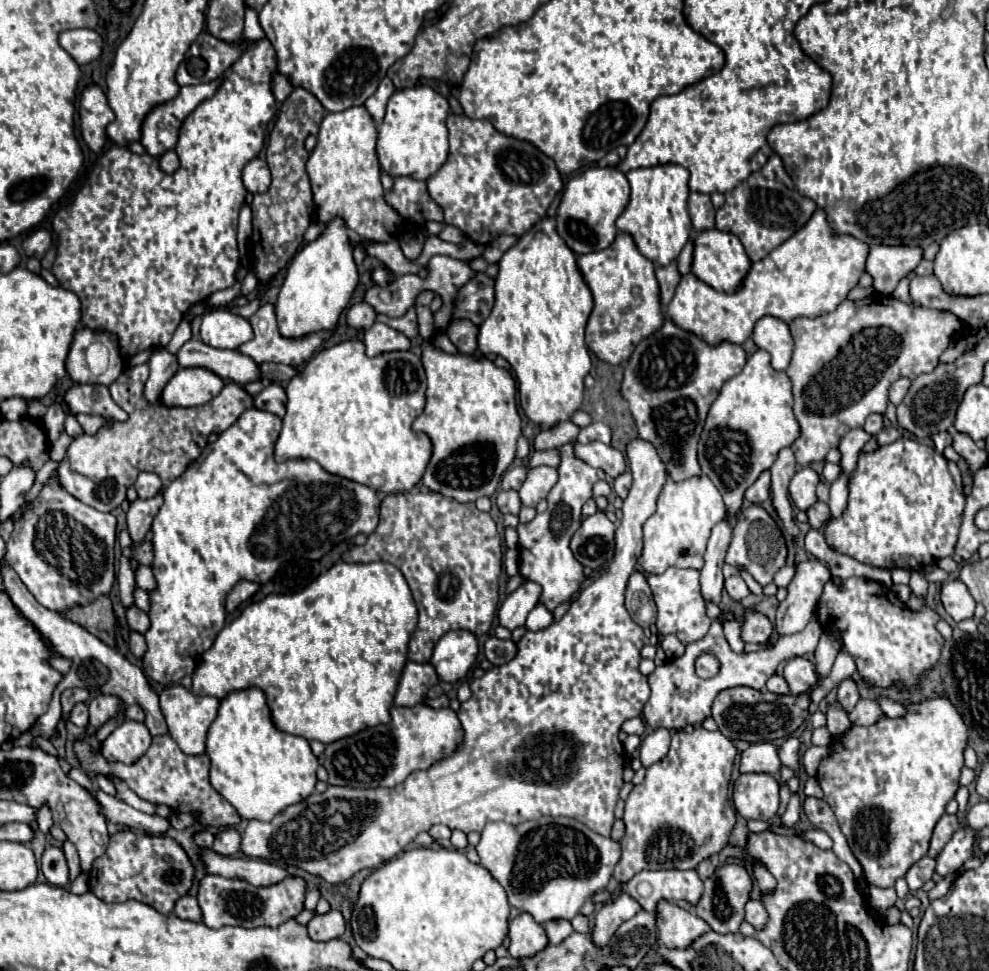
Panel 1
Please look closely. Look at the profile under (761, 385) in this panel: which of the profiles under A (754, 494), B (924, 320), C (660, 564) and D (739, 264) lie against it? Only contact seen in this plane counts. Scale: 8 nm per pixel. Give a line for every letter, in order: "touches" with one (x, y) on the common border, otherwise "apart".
A: touches (753, 483)
B: touches (793, 406)
C: touches (717, 489)
D: apart

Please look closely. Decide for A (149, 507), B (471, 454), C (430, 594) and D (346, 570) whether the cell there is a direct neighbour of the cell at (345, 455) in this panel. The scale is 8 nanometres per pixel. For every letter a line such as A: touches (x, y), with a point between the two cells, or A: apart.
A: apart
B: touches (419, 414)
C: touches (398, 491)
D: apart

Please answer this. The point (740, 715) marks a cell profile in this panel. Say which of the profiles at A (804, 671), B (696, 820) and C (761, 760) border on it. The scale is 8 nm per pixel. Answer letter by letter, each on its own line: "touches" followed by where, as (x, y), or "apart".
A: touches (800, 693)
B: touches (724, 735)
C: touches (763, 741)

